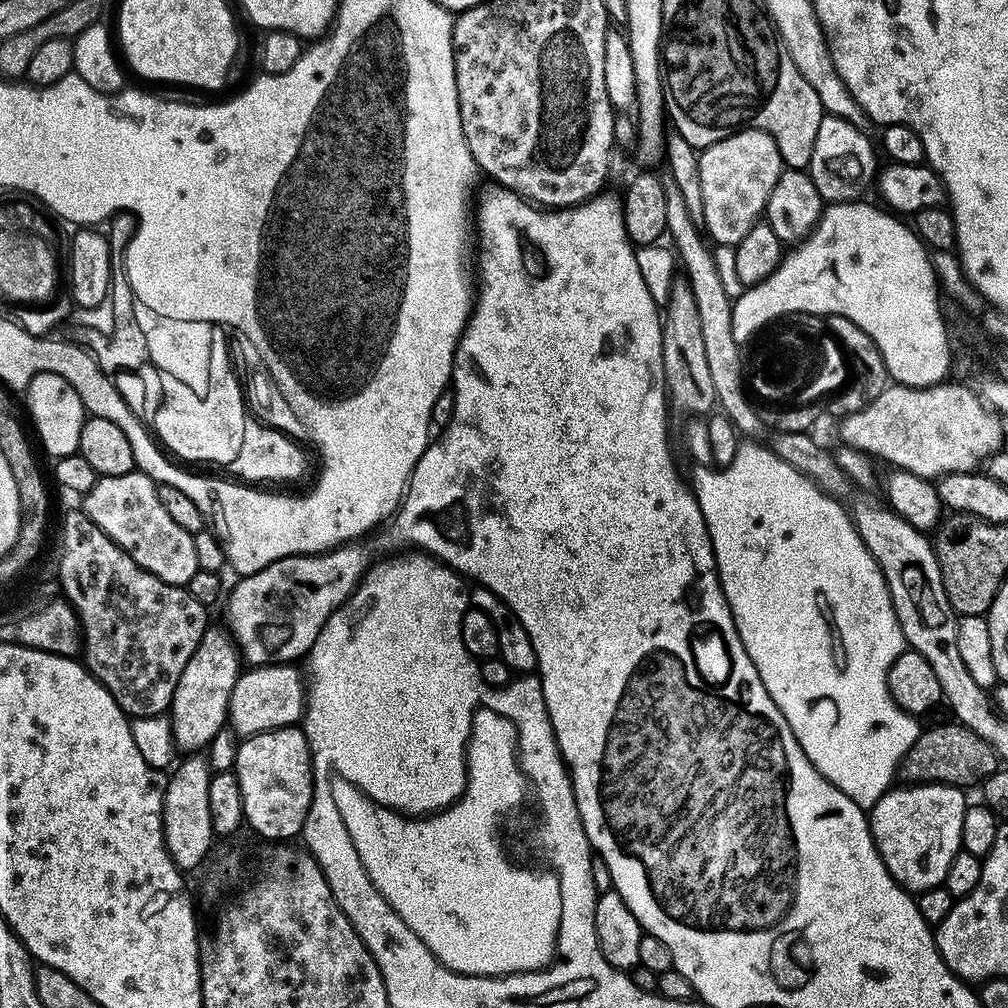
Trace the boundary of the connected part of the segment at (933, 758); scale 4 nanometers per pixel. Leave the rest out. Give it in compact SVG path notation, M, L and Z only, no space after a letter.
M959 722L944 724L941 728L921 731L918 742L900 763L899 779L905 785L945 784L950 787L970 790L975 784L987 780L1002 768L1000 755L993 750L990 742L982 742L974 730L965 728Z

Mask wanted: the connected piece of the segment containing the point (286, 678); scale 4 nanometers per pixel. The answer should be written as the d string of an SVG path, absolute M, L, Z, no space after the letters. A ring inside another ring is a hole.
M271 664L265 668L249 667L240 677L240 681L234 686L234 694L230 696L230 708L228 710L228 724L230 728L240 735L240 738L257 736L263 732L273 732L283 728L295 728L304 719L308 702L308 690L306 676L299 667L290 664Z

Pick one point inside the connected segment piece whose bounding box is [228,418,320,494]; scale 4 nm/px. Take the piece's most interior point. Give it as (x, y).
(266, 456)

